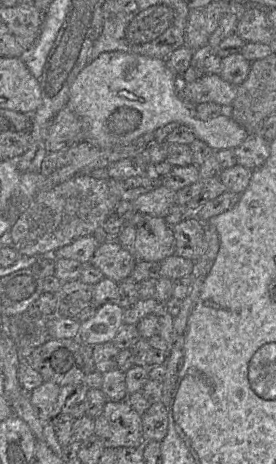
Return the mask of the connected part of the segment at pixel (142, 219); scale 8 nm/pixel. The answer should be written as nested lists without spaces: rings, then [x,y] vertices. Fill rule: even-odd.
[[[134,213],[123,225],[117,242],[137,261],[161,262],[175,254],[172,227],[164,218],[144,213]]]

